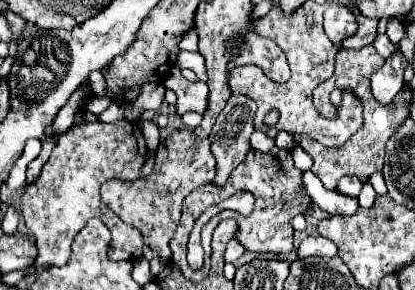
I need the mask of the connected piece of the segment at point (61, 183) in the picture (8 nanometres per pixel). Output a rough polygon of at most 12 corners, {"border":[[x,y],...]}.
{"border":[[128,120],[70,128],[20,198],[38,248],[62,266],[92,216],[110,260],[142,256],[142,234],[100,200],[138,180],[148,150]]}

